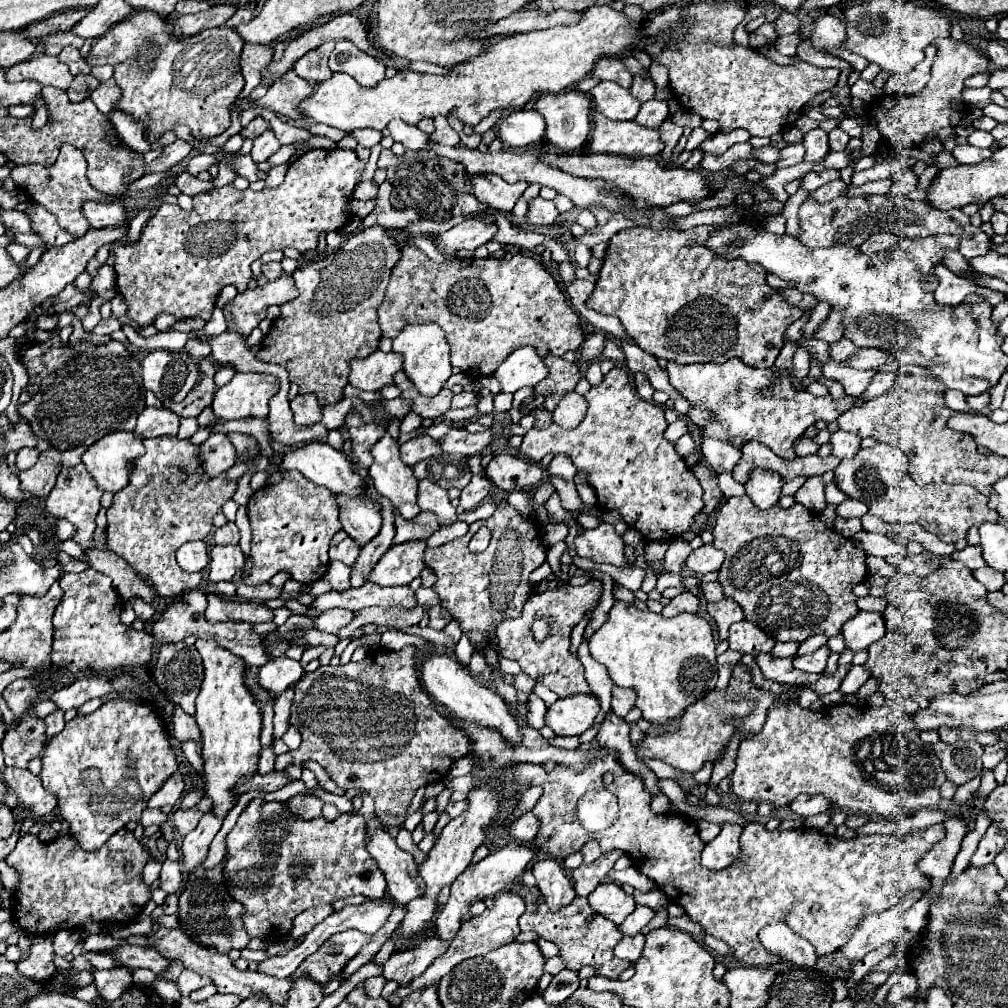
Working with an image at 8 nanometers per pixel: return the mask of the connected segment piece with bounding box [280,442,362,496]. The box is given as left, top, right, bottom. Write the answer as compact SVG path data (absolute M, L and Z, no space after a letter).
M308 442L296 450L288 450L284 452L282 456L282 464L280 464L280 470L298 470L300 474L304 474L310 482L318 484L318 486L326 486L328 490L332 490L334 494L348 494L348 496L358 496L360 490L362 490L362 480L360 476L352 470L352 466L348 466L348 460L346 456L332 448L330 444L326 442Z

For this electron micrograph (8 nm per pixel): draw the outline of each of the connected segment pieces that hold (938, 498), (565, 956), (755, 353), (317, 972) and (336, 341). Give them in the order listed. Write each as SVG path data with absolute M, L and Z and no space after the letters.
M876 444L874 448L862 448L854 458L844 458L834 470L836 486L848 496L858 498L870 508L870 514L880 516L884 522L922 524L928 532L936 534L944 542L956 542L966 536L970 526L982 522L998 522L996 510L988 508L988 498L976 488L966 484L926 484L918 486L908 474L908 458L902 450Z
M514 882L510 886L510 892L520 894L526 902L526 912L520 916L520 932L536 932L538 936L554 942L560 948L560 958L564 960L568 970L580 970L582 966L592 966L598 976L618 980L620 974L630 966L628 960L614 958L612 950L614 946L624 938L624 934L618 930L614 922L608 922L600 914L596 914L586 898L576 896L568 906L564 906L560 912L550 912L546 908L544 896L538 892L538 888L528 888L522 882Z
M634 226L634 228L626 228L626 230L620 230L616 232L612 238L610 238L610 244L608 244L608 250L606 250L606 256L604 256L604 266L602 266L602 272L598 276L598 282L596 282L596 288L594 292L590 294L588 298L588 306L594 308L596 312L602 312L602 314L612 314L612 316L618 316L622 326L626 328L626 332L636 340L636 344L656 356L656 358L666 358L666 360L674 360L678 364L694 364L694 362L726 362L728 358L740 358L744 360L748 366L754 366L754 368L770 368L774 364L774 360L778 358L780 354L780 348L784 344L784 332L786 328L796 322L800 316L802 316L802 310L798 306L790 306L784 298L780 298L780 294L776 294L768 284L766 284L766 270L760 266L760 264L750 264L750 262L744 262L740 258L736 260L722 260L718 258L712 250L704 248L704 245L697 244L697 240L702 240L702 236L698 236L696 230L686 230L682 234L678 232L662 232L662 234L654 234L654 230L650 228L640 228L640 226Z
M346 930L332 934L314 954L310 954L300 964L300 972L306 972L312 980L326 984L332 976L338 976L342 966L350 958L354 958L370 940L372 936L360 930Z
M370 226L352 234L336 252L298 268L292 276L298 296L292 302L280 304L280 316L272 322L256 358L284 366L290 374L290 382L300 386L300 394L316 394L322 406L336 404L342 398L342 388L348 382L348 362L352 358L366 358L378 348L378 340L382 336L378 326L378 306L384 302L386 284L394 266L386 260L386 254L394 254L394 264L398 262L400 250L396 240L382 226Z

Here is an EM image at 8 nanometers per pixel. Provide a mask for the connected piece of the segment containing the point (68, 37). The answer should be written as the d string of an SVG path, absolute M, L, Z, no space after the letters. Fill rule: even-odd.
M72 30L68 32L56 32L56 34L50 34L50 36L44 36L44 38L38 38L40 44L46 46L46 52L48 54L60 54L62 46L74 46L74 48L82 48L84 44L84 38L76 38L72 34Z

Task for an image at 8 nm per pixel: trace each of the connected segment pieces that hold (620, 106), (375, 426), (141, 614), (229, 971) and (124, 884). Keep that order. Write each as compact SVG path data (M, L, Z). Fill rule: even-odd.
M600 82L590 90L594 98L594 106L610 120L634 120L640 108L640 102L630 94L630 90L614 84L614 82Z
M348 414L346 418L346 428L350 432L350 440L352 440L352 450L354 450L354 460L360 462L364 468L368 468L372 464L372 454L370 448L382 438L382 434L386 432L388 424L380 424L380 422L370 422L366 424L360 414Z
M132 598L130 606L134 608L136 616L138 616L138 618L142 618L144 622L150 622L150 620L154 618L154 608L152 608L152 604L148 604L148 602L140 602L138 598Z
M160 928L152 934L146 936L148 944L152 948L156 948L160 954L164 954L164 958L168 958L170 962L178 960L184 964L184 968L190 968L198 974L208 974L212 978L212 984L218 988L218 992L232 992L232 994L238 994L240 998L248 998L256 992L264 992L270 1002L276 1002L276 1004L286 1004L286 994L292 986L292 980L290 978L274 978L274 976L268 976L268 974L262 974L262 972L242 972L238 968L234 968L232 960L220 952L216 952L214 948L204 948L204 946L198 946L196 942L192 942L184 930L178 930L178 928Z
M126 828L118 830L96 852L84 852L72 836L56 838L48 844L40 842L38 836L34 836L34 834L20 836L16 848L6 858L6 864L14 866L22 874L20 884L14 894L14 908L12 908L14 918L22 926L22 930L28 934L50 934L60 928L80 930L88 918L98 920L102 924L104 922L130 922L140 914L142 906L150 900L150 888L140 880L142 868L148 860L150 860L148 850L142 848L138 844L138 840L134 838L134 834ZM126 864L132 864L130 872L124 872Z

